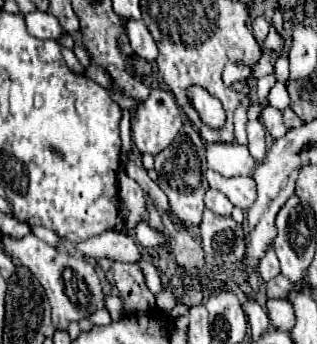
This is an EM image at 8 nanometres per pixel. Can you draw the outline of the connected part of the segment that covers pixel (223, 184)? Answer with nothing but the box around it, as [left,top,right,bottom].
[206,171,256,209]

